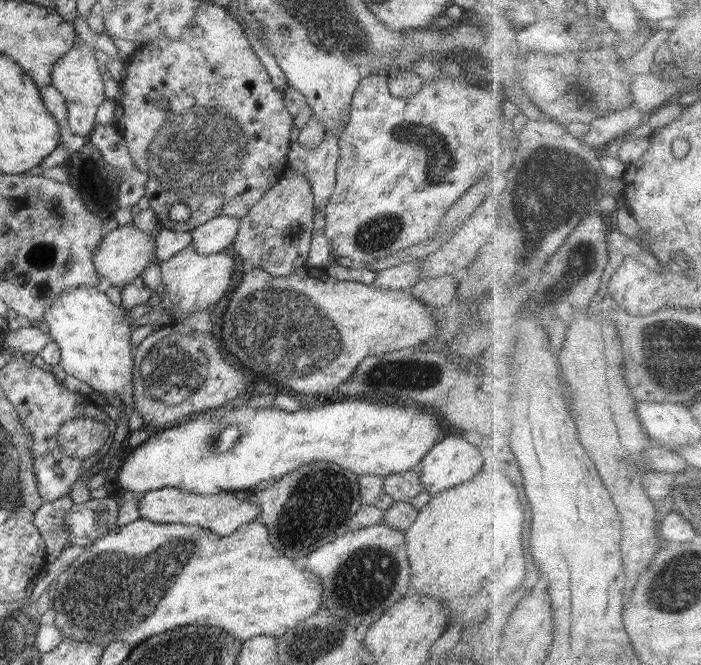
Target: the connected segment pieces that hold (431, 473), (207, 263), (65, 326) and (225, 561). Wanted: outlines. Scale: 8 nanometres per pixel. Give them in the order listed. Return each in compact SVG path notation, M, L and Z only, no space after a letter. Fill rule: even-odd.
M450 430L439 443L433 445L430 453L417 466L417 470L421 472L424 491L428 491L430 500L432 500L432 497L438 493L445 494L454 488L465 487L472 478L479 476L482 473L482 460L483 456L469 444L468 434ZM454 454L456 454L456 458L454 458Z
M190 243L173 258L167 262L159 261L158 265L164 281L164 292L160 294L161 303L156 306L156 310L171 308L172 320L175 322L178 317L186 313L210 308L210 304L214 305L214 302L218 302L230 290L236 260L227 250L223 253L203 256Z
M68 288L64 290L52 306L46 310L43 320L47 322L52 340L59 346L61 352L60 366L64 370L86 382L95 391L101 394L128 394L132 391L132 378L134 370L134 346L130 341L132 336L132 321L126 315L128 309L124 306L114 305L104 292L104 289L96 288Z
M162 488L143 494L138 504L141 519L131 521L96 539L55 580L55 625L64 638L98 645L122 641L136 648L146 639L176 626L220 626L238 640L258 634L282 636L312 614L324 613L320 578L296 566L272 544L264 524L254 522L260 507L240 500L233 492L208 496Z

